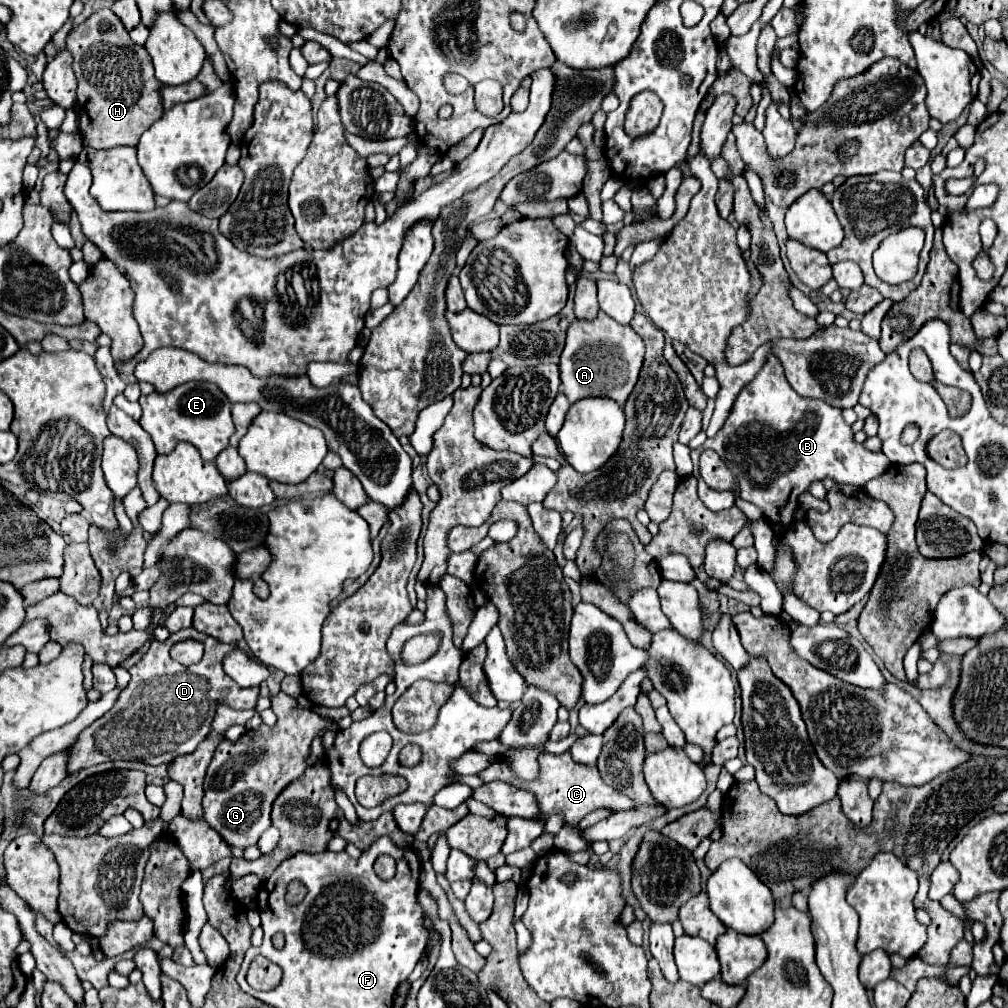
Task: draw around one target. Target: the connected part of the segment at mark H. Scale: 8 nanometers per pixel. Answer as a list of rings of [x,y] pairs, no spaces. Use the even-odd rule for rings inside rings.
[[[103,8],[91,14],[77,28],[71,28],[71,32],[67,34],[67,50],[73,56],[73,70],[79,84],[77,104],[73,108],[79,116],[79,132],[83,136],[83,144],[97,150],[113,148],[121,144],[135,146],[141,134],[163,114],[163,98],[161,98],[163,84],[155,78],[153,64],[151,64],[151,58],[147,56],[147,50],[131,42],[129,32],[109,8]]]

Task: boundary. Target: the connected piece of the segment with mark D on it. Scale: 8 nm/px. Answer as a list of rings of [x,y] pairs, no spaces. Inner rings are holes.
[[[183,628],[165,642],[151,640],[147,652],[129,670],[131,682],[119,694],[115,706],[79,734],[71,748],[67,772],[71,774],[109,760],[141,760],[151,766],[171,764],[175,758],[191,754],[209,736],[219,704],[235,710],[255,708],[259,686],[241,688],[223,672],[223,658],[233,650],[237,650],[235,642],[221,642],[195,628]],[[185,638],[201,640],[205,644],[205,656],[199,664],[181,668],[183,664],[171,660],[169,648]]]

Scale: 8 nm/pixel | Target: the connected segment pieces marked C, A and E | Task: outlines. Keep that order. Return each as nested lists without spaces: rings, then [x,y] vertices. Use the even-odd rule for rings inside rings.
[[[563,752],[563,754],[543,754],[539,758],[539,764],[541,764],[541,776],[539,780],[533,780],[533,782],[521,782],[521,780],[515,780],[515,776],[511,776],[511,770],[507,768],[505,762],[501,764],[493,764],[485,770],[481,770],[477,776],[489,784],[493,780],[501,780],[501,782],[507,782],[507,784],[517,784],[519,788],[531,792],[535,798],[537,798],[537,804],[539,804],[539,810],[545,814],[545,816],[551,816],[551,814],[557,814],[557,812],[563,812],[565,814],[565,822],[573,822],[577,824],[581,818],[585,818],[589,812],[605,806],[605,808],[611,808],[615,812],[619,810],[629,810],[633,806],[633,802],[615,792],[611,786],[607,786],[597,768],[583,768],[583,764],[575,764],[571,760],[571,754],[569,752]]]
[[[599,312],[599,316],[593,322],[575,320],[567,328],[567,342],[559,362],[563,382],[561,392],[569,398],[569,402],[577,402],[589,396],[605,396],[623,406],[639,378],[639,370],[643,366],[643,354],[645,344],[637,336],[637,332],[631,326],[617,324],[605,312]],[[603,348],[607,350],[599,358],[599,350]]]
[[[187,382],[169,392],[153,392],[149,396],[139,398],[141,404],[141,420],[139,424],[151,434],[157,454],[173,452],[177,442],[191,442],[203,460],[213,462],[221,450],[229,446],[229,438],[233,434],[231,422],[231,402],[223,392],[211,382]]]

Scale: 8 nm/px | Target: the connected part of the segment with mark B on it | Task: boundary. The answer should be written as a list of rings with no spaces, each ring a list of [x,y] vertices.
[[[767,358],[759,374],[737,394],[723,428],[713,438],[707,438],[703,448],[711,448],[723,458],[723,462],[737,480],[739,496],[743,500],[759,506],[767,522],[771,522],[773,526],[787,528],[793,522],[793,512],[797,510],[799,494],[807,492],[813,482],[831,478],[837,484],[851,484],[863,488],[865,482],[887,472],[891,460],[883,452],[871,452],[863,444],[857,444],[853,440],[853,430],[843,422],[839,408],[829,406],[821,400],[803,398],[789,386],[787,378],[777,378],[785,378],[783,366],[779,358]]]

